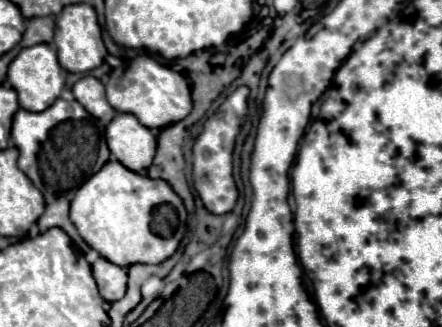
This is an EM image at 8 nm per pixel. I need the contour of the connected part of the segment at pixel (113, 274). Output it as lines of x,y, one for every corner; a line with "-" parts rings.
98,258
92,264
92,276
98,284
100,296
106,302
116,302
126,294
126,282
128,282
128,270
122,266
116,266
108,262
106,258

